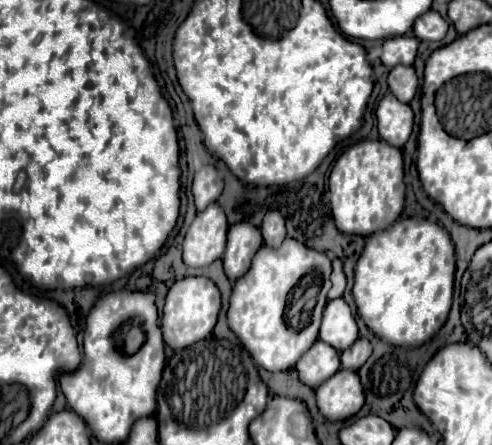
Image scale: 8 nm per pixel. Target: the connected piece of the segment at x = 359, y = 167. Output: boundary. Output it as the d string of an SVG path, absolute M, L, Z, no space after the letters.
M363 140L349 146L335 162L329 176L331 212L337 228L345 234L367 236L389 228L403 210L403 156L385 140Z

